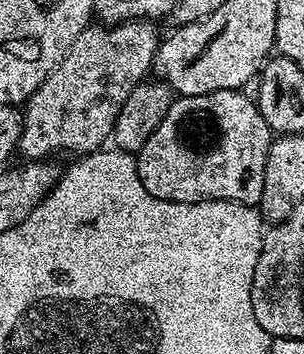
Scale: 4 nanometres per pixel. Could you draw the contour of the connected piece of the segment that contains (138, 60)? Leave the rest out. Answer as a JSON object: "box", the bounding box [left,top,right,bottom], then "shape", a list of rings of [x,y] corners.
{"box":[18,19,161,159],"shape":[[[136,19],[133,21],[122,21],[120,25],[92,23],[88,25],[85,31],[81,31],[81,35],[77,35],[77,39],[73,43],[73,47],[67,52],[67,58],[54,69],[45,79],[45,83],[41,83],[39,90],[25,103],[25,108],[23,109],[23,130],[21,131],[18,152],[20,154],[24,153],[24,158],[27,159],[51,159],[54,158],[54,153],[86,155],[102,150],[108,144],[109,138],[114,134],[117,115],[121,111],[121,103],[125,103],[125,99],[129,99],[129,91],[133,91],[133,87],[137,87],[139,82],[144,80],[152,72],[155,55],[159,52],[159,46],[161,44],[161,36],[159,37],[158,31],[155,30],[155,25],[156,22],[151,19]]]}

